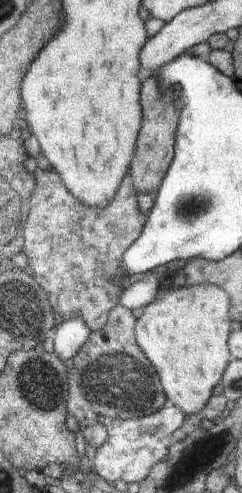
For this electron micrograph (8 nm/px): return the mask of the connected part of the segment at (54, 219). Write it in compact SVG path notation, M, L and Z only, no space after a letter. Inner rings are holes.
M38 168L32 177L36 179L36 188L29 199L30 209L24 225L25 241L22 245L22 252L29 259L29 269L33 271L33 277L37 277L37 282L49 289L48 301L53 301L53 309L57 311L60 320L79 315L90 331L100 331L107 321L109 311L119 304L119 295L123 291L115 283L117 279L121 279L121 257L125 249L129 249L129 245L137 241L143 225L147 222L148 215L139 210L133 179L128 172L121 181L121 197L115 195L113 201L109 201L109 205L105 205L103 209L93 209L84 202L77 201L77 197L73 197L61 181L60 175L53 169L41 171Z

